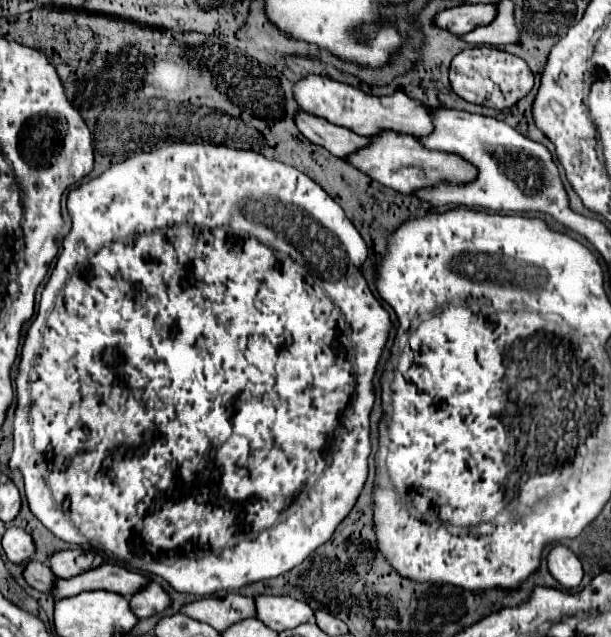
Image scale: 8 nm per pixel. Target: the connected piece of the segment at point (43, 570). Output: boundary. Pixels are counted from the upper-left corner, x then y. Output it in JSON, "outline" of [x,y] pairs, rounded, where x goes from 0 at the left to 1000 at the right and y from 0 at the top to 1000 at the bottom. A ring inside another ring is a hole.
{"outline":[[[47,882],[47,885],[41,889],[38,904],[41,904],[44,917],[54,920],[57,926],[64,926],[64,929],[80,932],[80,929],[87,926],[90,901],[80,895],[77,885],[67,885],[67,882]]]}

